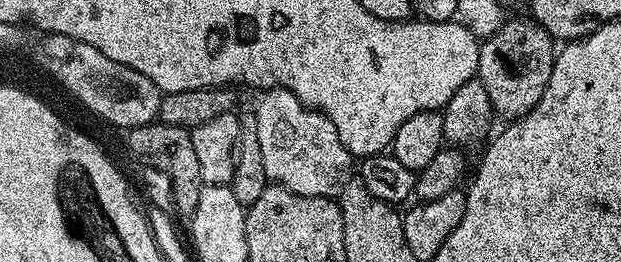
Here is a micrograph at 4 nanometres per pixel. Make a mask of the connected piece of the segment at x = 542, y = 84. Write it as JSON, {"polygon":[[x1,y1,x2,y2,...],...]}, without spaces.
{"polygon":[[507,19,491,36,481,41,478,50,478,70,476,79,488,90,488,102,495,117,503,116,503,121,513,122,526,116,544,98,544,90,548,86,548,78,552,78,552,66,556,55,556,41,533,19]]}

